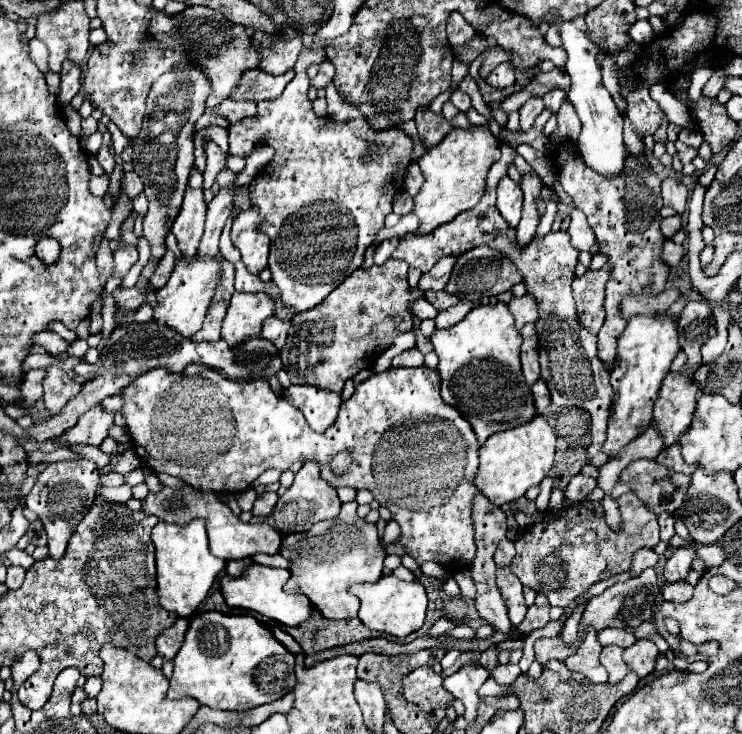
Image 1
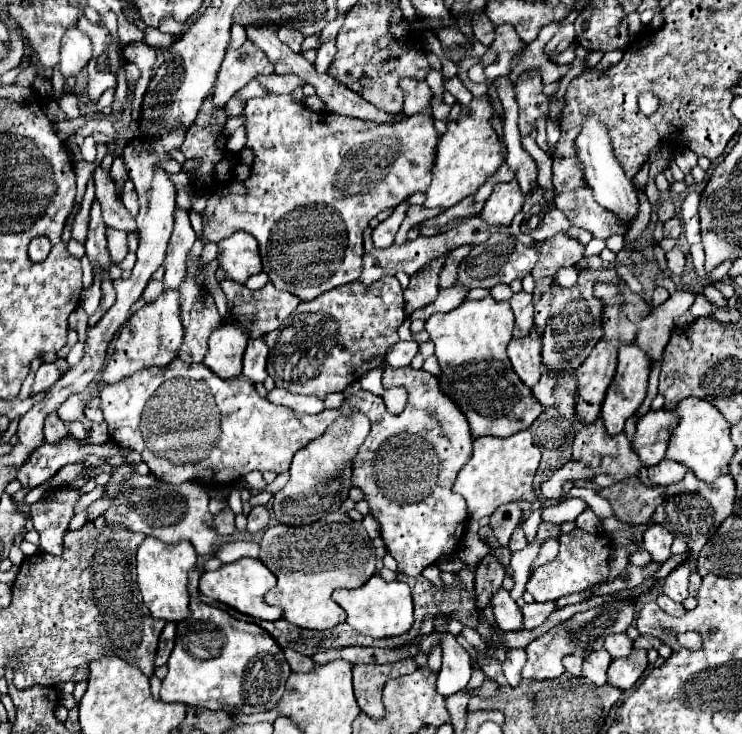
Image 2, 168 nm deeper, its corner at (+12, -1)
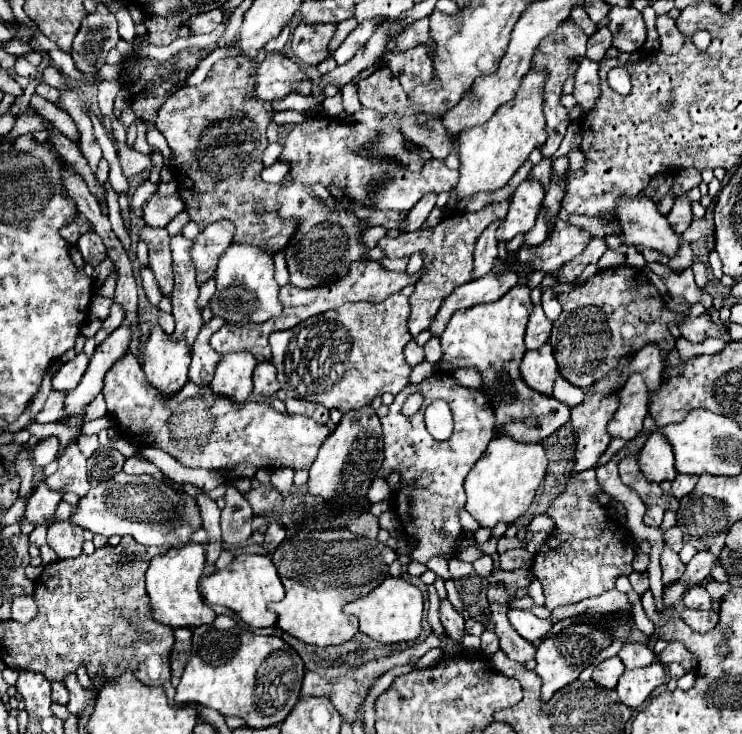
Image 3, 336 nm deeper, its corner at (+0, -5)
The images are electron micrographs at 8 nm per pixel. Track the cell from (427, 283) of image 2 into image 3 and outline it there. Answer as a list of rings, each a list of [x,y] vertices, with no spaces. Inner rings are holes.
[[[508,201],[504,203],[496,203],[496,205],[488,205],[482,211],[476,213],[456,213],[456,215],[448,215],[444,217],[434,229],[426,231],[426,229],[418,229],[414,233],[400,233],[396,239],[390,237],[382,237],[378,241],[378,245],[386,251],[386,257],[394,259],[394,251],[422,251],[424,255],[424,265],[426,271],[424,275],[418,279],[414,293],[410,295],[410,305],[412,305],[412,313],[408,317],[408,329],[412,335],[418,335],[420,331],[430,327],[432,317],[436,315],[436,311],[440,309],[440,305],[444,303],[444,299],[460,285],[470,281],[470,273],[472,273],[472,263],[474,263],[474,245],[476,239],[480,237],[480,233],[492,223],[492,221],[500,221],[504,215],[508,213]]]

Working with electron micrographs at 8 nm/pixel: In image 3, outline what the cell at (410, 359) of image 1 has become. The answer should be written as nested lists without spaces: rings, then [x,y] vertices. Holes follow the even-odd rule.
[[[410,341],[410,343],[404,347],[404,355],[406,355],[406,361],[408,361],[412,367],[424,361],[424,349],[422,349],[420,345],[416,345],[416,341]]]

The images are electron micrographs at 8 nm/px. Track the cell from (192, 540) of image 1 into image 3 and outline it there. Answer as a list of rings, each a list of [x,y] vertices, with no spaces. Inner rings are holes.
[[[188,543],[172,547],[164,555],[156,555],[146,571],[146,589],[152,601],[152,617],[174,629],[198,627],[214,621],[216,613],[202,601],[200,577],[204,573],[204,545]]]

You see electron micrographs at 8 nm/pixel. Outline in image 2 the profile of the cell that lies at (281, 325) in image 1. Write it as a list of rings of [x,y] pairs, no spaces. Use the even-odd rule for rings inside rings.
[[[264,339],[248,341],[246,353],[244,353],[244,377],[248,377],[252,383],[262,383],[268,373],[266,373],[266,357],[268,357],[268,347]]]

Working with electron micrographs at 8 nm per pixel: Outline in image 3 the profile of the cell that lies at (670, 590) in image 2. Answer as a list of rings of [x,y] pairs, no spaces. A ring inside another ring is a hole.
[[[696,585],[696,587],[690,587],[684,597],[682,597],[682,603],[690,609],[712,609],[712,599],[710,595],[706,593],[706,589],[702,585]]]

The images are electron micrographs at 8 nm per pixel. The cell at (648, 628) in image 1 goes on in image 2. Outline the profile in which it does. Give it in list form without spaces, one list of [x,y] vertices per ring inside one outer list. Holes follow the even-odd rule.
[[[640,635],[636,641],[634,641],[634,647],[636,649],[658,649],[662,645],[662,641],[660,639],[656,639],[656,637],[652,637],[652,635]]]

